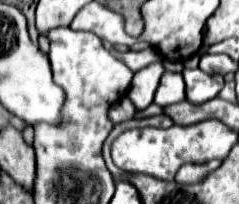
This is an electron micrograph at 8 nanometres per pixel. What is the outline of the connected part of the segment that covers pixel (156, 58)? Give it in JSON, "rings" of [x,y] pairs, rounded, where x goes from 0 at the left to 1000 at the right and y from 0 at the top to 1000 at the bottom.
{"rings":[[[607,235],[607,245],[582,245],[582,255],[523,255],[523,265],[490,255],[490,275],[498,275],[556,353],[573,353],[573,343],[590,343],[590,333],[615,333],[615,324],[640,314],[640,304],[674,304],[674,294],[682,294],[682,275],[674,275],[665,255],[649,255],[649,235]]]}

